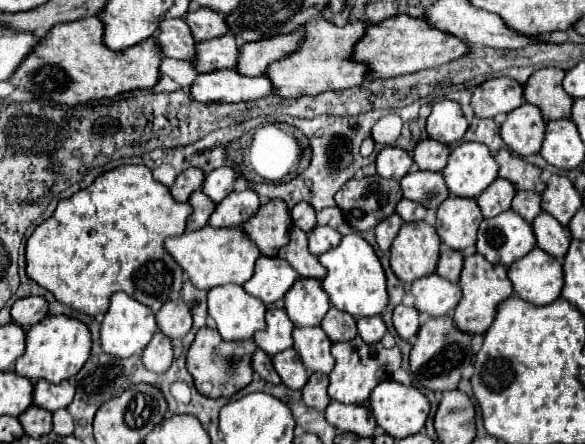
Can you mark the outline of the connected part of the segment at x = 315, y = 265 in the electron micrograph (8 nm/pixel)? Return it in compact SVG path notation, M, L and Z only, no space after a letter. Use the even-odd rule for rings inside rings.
M297 227L291 229L291 241L279 251L279 257L285 259L299 273L299 277L311 277L321 281L327 273L327 269L317 261L317 257L309 253L307 235Z

